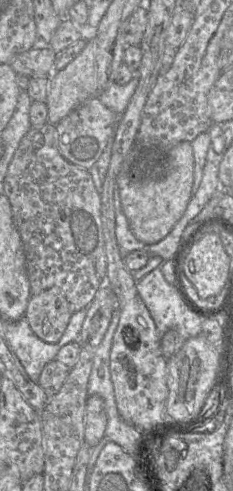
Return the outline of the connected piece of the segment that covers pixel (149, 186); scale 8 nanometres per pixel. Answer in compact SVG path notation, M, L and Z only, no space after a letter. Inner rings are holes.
M182 141L172 146L167 153L167 162L160 176L134 178L130 169L118 174L118 189L123 213L134 236L151 245L165 238L182 217L191 199L194 175L194 157L191 142Z

